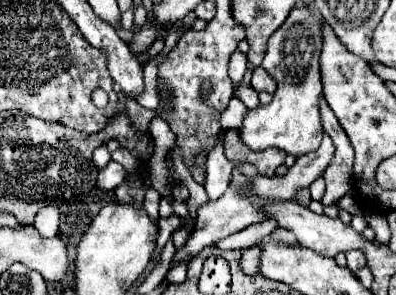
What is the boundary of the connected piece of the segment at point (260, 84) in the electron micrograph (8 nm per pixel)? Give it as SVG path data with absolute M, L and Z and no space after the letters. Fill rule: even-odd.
M262 67L254 69L254 73L252 73L252 87L256 91L266 91L266 93L274 93L276 91L274 79L266 71L262 71Z

